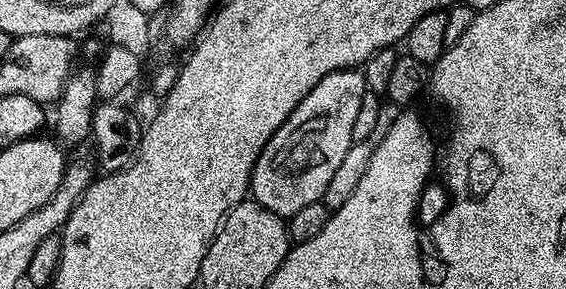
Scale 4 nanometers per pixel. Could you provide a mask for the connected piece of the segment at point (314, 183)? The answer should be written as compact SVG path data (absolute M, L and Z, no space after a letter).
M347 69L328 73L321 79L312 89L312 93L308 93L308 97L304 97L304 101L300 101L300 105L292 109L284 125L280 125L280 129L272 133L268 145L264 145L250 175L249 194L253 202L283 217L297 213L304 209L304 205L319 202L324 189L328 189L328 181L332 181L332 176L336 174L344 153L348 153L352 143L352 125L356 122L356 113L360 113L360 101L366 94L366 79L361 70Z

